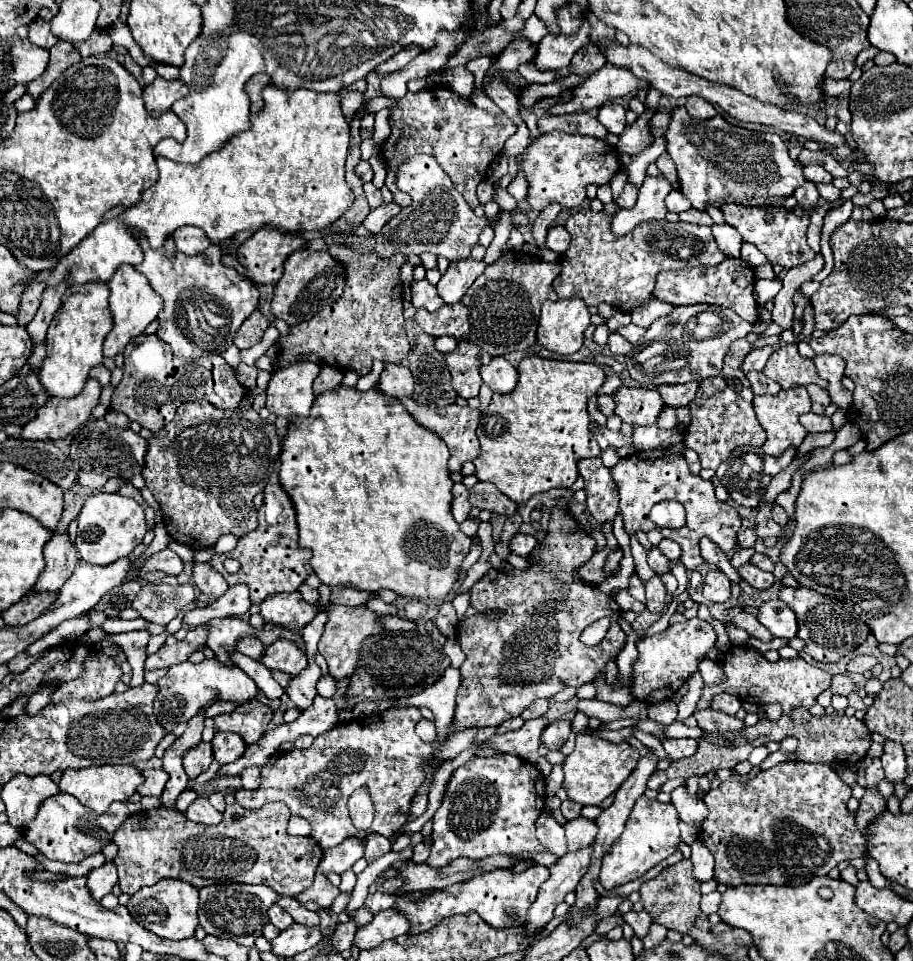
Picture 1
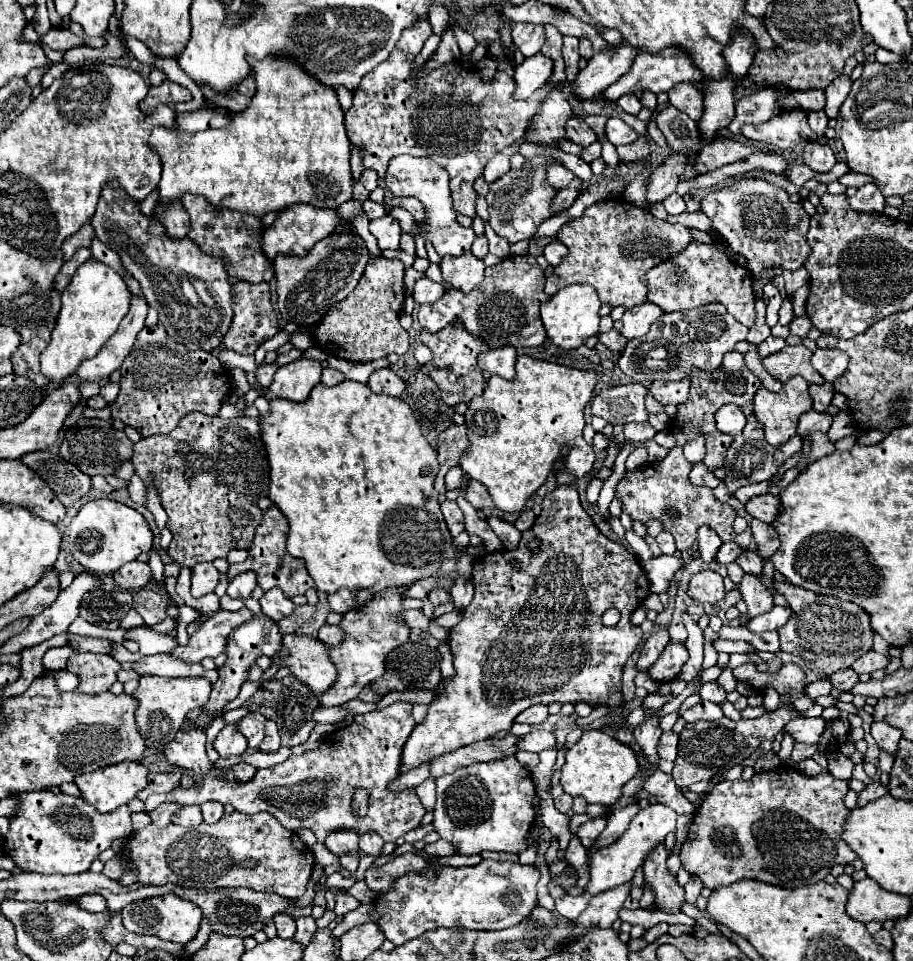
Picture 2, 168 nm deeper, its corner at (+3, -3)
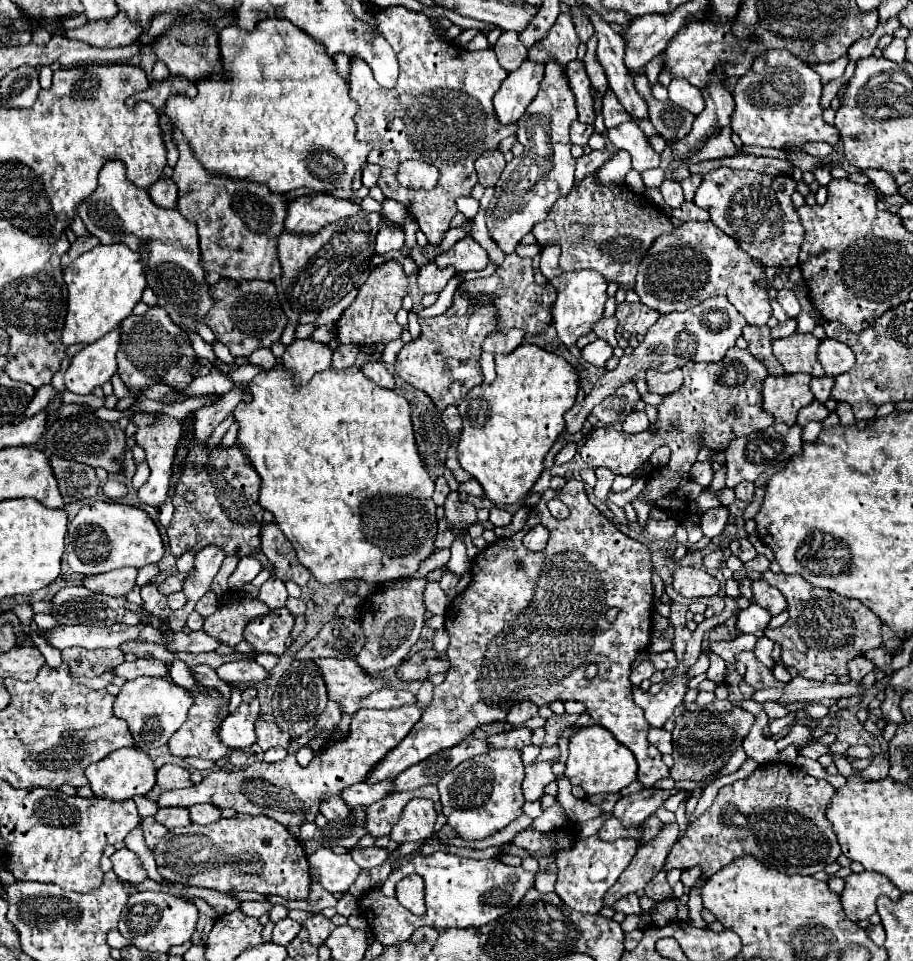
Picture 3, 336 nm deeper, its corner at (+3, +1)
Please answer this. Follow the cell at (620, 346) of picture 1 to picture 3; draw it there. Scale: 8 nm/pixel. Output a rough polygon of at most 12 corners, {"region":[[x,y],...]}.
{"region":[[602,317],[594,325],[594,333],[608,341],[612,347],[616,341],[616,317]]}

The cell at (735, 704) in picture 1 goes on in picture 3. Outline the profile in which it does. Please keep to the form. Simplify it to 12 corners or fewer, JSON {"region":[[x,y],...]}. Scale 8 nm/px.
{"region":[[714,653],[710,657],[708,679],[722,683],[726,661]]}

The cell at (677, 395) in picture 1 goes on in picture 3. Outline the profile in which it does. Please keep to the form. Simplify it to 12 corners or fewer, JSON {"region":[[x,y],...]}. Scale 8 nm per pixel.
{"region":[[650,369],[648,391],[662,397],[678,391],[682,369],[670,373]]}

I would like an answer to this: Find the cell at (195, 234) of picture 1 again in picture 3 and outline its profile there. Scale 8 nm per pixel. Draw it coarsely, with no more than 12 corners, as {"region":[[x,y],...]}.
{"region":[[158,179],[148,187],[152,201],[160,207],[176,205],[172,179]]}

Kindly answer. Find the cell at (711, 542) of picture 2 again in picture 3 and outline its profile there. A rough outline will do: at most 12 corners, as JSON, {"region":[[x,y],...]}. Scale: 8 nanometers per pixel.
{"region":[[714,507],[700,515],[702,533],[718,537],[730,517],[728,507]]}

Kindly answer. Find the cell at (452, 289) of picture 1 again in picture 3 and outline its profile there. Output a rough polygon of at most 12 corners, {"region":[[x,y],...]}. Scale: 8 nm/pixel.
{"region":[[472,235],[434,261],[460,273],[486,269],[488,255]]}

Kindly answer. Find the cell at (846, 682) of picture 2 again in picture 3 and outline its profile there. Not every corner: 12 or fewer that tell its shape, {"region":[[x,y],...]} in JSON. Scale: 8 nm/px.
{"region":[[858,655],[848,663],[850,679],[860,681],[874,671],[870,659]]}

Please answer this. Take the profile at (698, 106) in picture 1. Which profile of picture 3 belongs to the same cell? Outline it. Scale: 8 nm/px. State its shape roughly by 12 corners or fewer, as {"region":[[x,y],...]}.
{"region":[[672,79],[670,101],[692,115],[704,109],[702,91]]}

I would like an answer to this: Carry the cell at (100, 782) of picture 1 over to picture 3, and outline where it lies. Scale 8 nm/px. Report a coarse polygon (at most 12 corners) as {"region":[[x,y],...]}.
{"region":[[136,747],[86,767],[96,797],[146,795],[156,783],[150,755]]}

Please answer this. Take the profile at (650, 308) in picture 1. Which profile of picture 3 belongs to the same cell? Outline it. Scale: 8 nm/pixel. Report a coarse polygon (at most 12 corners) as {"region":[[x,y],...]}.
{"region":[[620,303],[616,319],[630,335],[646,335],[660,317],[642,303]]}

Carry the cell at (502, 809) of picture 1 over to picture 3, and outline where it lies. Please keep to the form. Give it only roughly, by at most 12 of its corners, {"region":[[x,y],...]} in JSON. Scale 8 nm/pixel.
{"region":[[492,749],[440,779],[442,813],[462,839],[522,815],[524,763]]}

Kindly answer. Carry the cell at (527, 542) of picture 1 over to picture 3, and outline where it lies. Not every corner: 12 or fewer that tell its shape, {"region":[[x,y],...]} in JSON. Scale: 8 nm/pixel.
{"region":[[490,509],[490,521],[496,527],[506,527],[512,521],[508,511]]}

